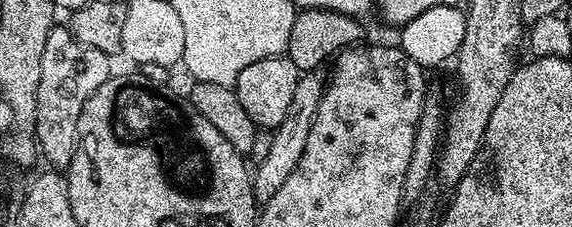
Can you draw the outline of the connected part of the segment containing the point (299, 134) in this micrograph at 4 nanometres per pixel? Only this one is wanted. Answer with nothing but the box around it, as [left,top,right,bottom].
[251,71,326,202]

